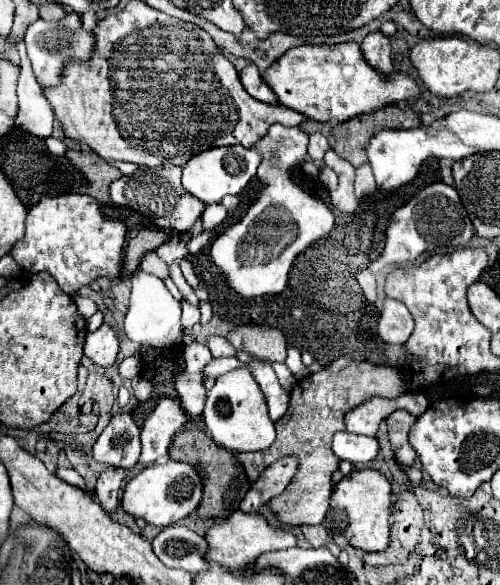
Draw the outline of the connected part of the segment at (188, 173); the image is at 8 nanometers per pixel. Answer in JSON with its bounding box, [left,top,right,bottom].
[183,146,261,204]

